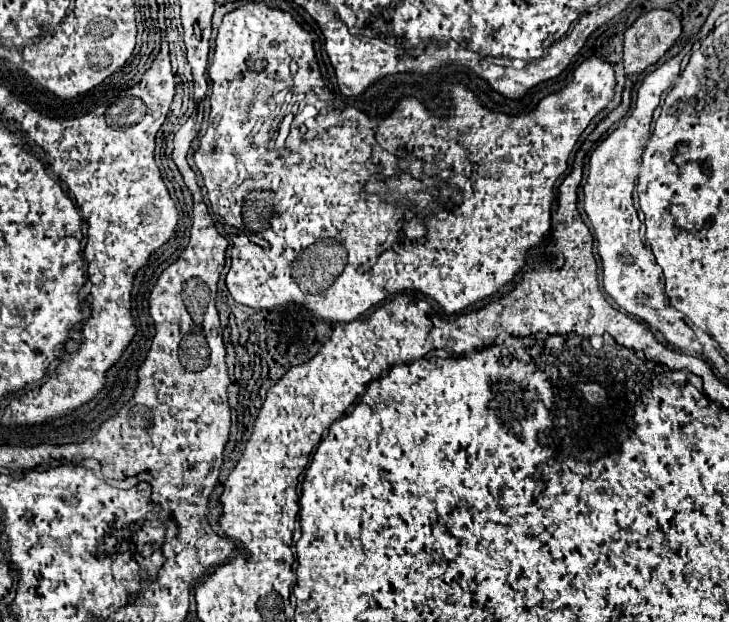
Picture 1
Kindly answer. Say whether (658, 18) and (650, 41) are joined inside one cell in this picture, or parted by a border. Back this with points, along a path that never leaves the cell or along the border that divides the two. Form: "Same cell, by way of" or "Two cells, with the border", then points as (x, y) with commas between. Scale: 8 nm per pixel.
Same cell, by way of (655, 30)

